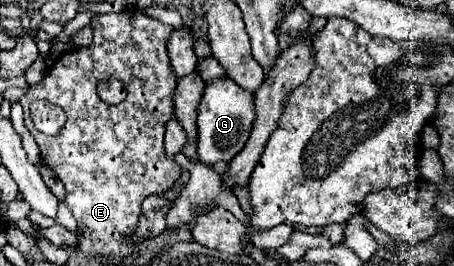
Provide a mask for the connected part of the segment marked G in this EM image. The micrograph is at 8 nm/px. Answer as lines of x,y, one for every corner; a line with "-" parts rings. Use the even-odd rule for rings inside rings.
229,76
219,80
209,80
203,90
203,100
199,102
199,116
197,116
197,130
199,130
199,158
203,164
215,164
219,160
231,162
239,150
243,150
251,124
255,120
255,96
239,88

